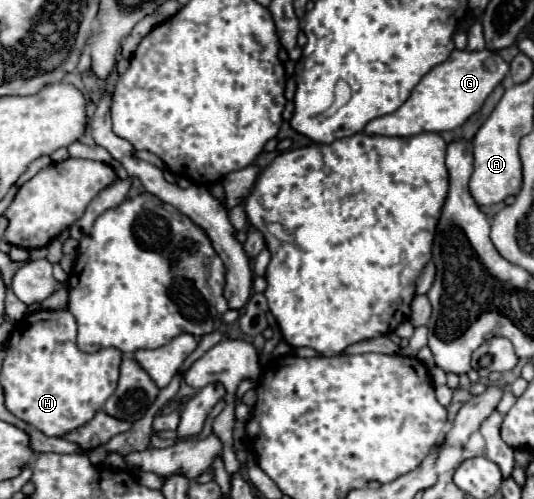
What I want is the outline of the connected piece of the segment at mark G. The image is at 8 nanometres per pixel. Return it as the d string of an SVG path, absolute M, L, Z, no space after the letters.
M453 49L449 59L433 67L411 91L411 97L391 115L383 115L367 123L365 133L369 135L387 135L387 137L411 137L423 131L443 133L461 127L471 115L475 115L493 89L509 73L509 63L505 63L493 51L459 51Z

